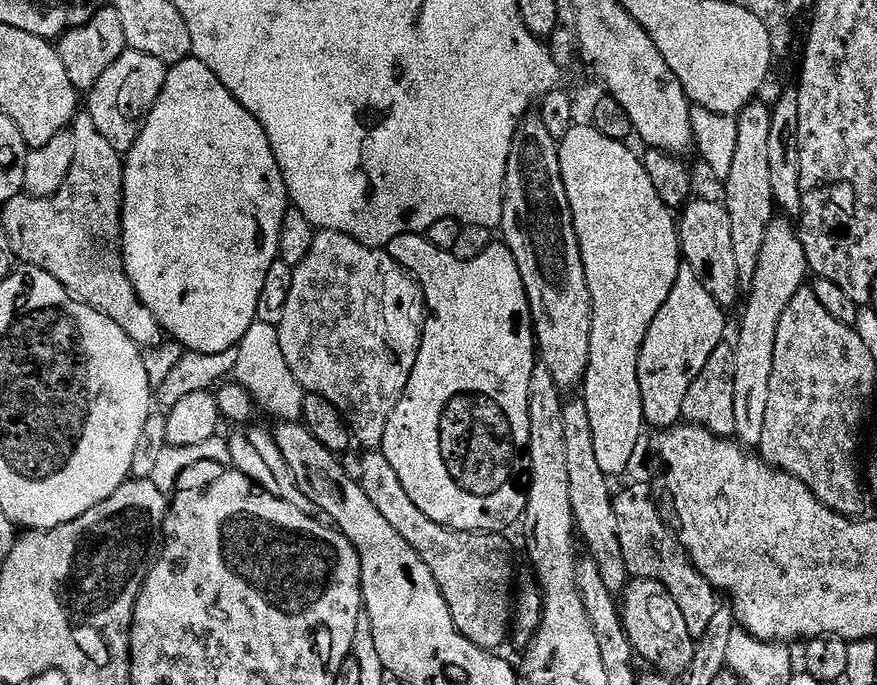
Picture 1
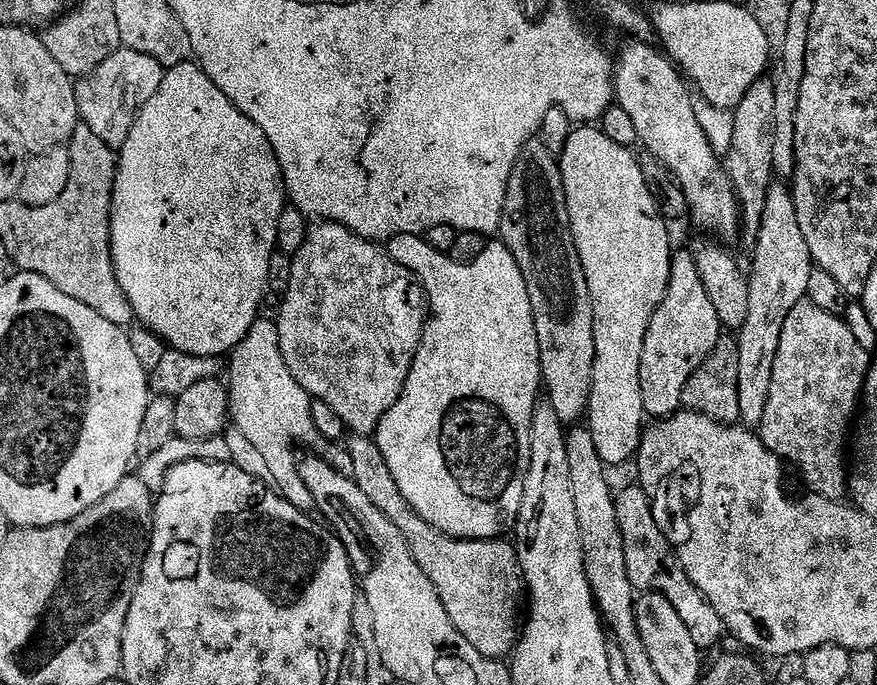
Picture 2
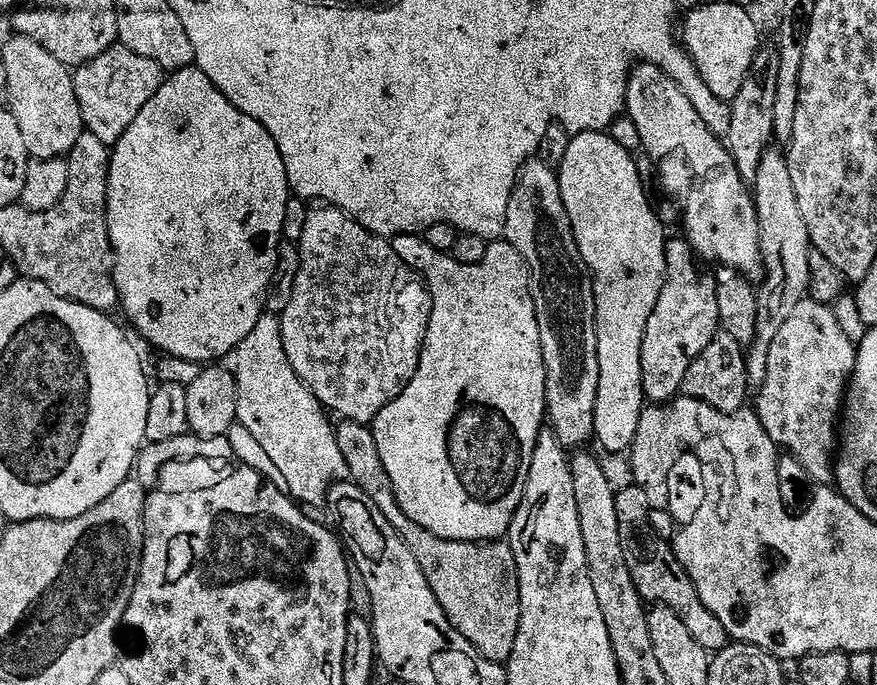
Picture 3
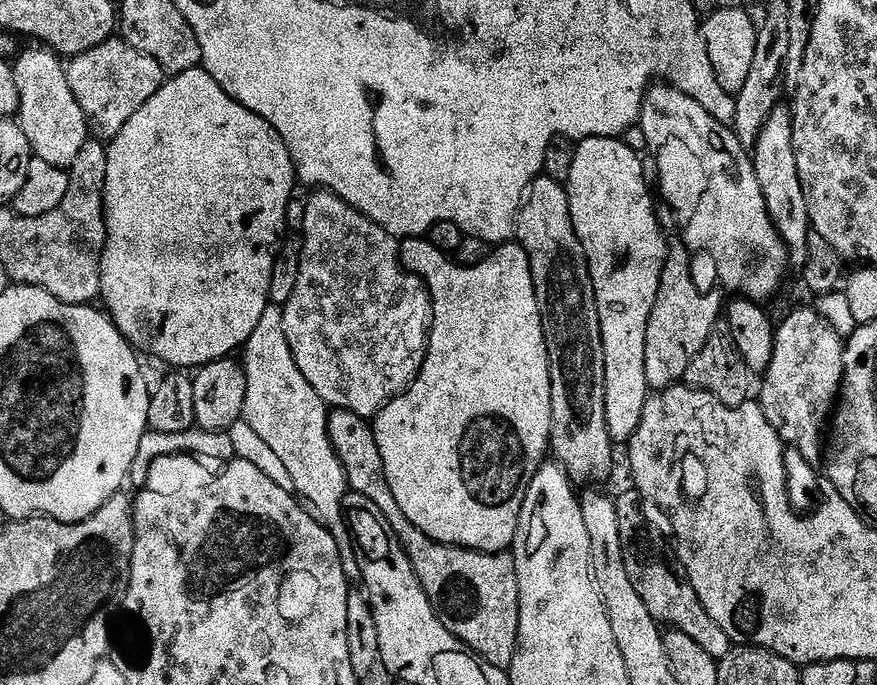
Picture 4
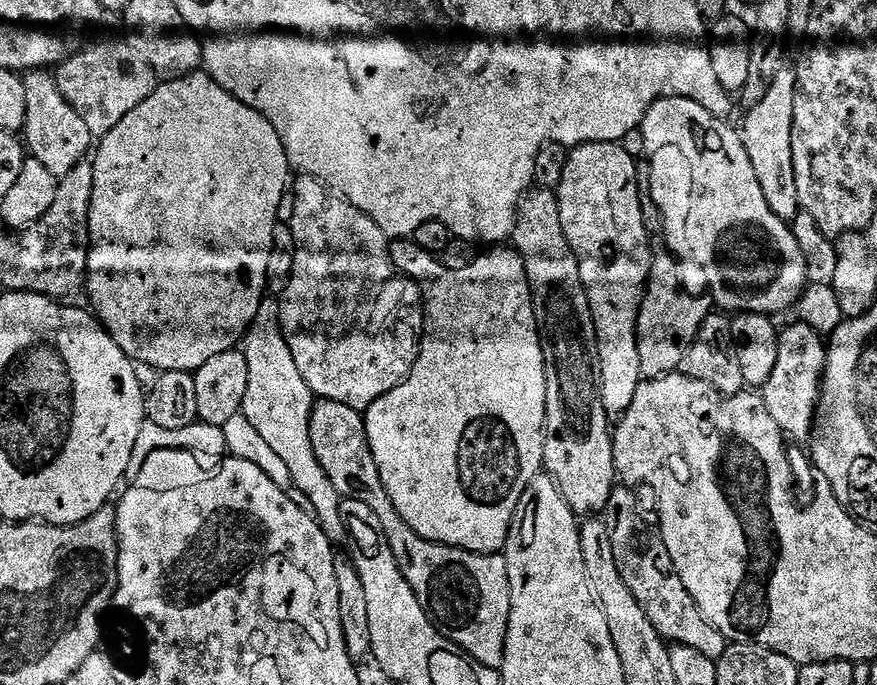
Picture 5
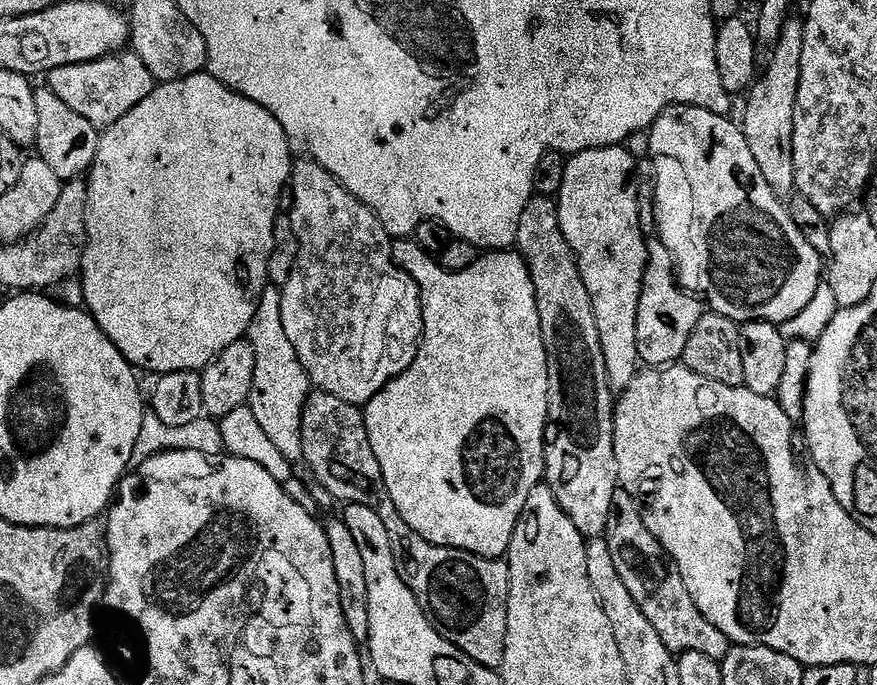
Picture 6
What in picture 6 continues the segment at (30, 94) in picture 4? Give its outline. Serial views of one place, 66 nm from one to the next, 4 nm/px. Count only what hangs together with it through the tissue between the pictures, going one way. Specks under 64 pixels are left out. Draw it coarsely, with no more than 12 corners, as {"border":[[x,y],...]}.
{"border":[[46,86],[34,148],[62,182],[83,177],[102,135]]}

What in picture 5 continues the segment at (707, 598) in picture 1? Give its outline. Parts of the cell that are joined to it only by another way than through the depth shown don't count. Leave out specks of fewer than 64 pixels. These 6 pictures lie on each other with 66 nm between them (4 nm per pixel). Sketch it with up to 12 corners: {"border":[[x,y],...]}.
{"border":[[617,486],[618,574],[662,639],[718,661],[730,642],[698,609],[664,540]]}

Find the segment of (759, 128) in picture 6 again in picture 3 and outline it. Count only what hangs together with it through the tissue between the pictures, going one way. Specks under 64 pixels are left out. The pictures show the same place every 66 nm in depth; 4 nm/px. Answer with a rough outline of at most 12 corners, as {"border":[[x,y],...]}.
{"border":[[762,154],[754,177],[760,249],[759,386],[770,342],[808,296],[812,239],[787,155]]}

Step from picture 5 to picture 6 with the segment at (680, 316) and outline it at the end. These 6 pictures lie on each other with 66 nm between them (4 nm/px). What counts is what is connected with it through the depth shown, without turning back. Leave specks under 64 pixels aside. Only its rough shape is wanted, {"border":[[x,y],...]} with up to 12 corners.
{"border":[[648,240],[638,354],[683,357],[706,308],[677,284],[672,256]]}

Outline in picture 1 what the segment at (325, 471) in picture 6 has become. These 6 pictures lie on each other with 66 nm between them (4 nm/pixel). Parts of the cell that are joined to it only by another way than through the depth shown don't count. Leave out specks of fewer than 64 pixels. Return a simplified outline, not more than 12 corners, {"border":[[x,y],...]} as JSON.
{"border":[[383,451],[358,479],[430,566],[456,629],[500,650],[514,624],[512,548],[426,518]]}

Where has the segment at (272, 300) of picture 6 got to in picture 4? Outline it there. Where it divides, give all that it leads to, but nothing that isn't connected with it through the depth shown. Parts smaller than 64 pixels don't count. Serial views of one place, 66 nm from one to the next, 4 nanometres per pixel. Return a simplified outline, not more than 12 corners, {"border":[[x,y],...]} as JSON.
{"border":[[270,304],[243,345],[242,418],[361,585],[330,410]]}

